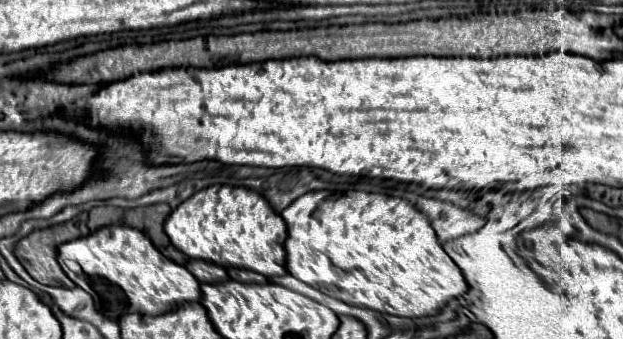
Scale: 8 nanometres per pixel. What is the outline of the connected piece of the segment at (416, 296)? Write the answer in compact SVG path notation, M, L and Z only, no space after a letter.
M310 191L290 203L280 215L288 225L290 239L294 239L294 245L300 249L298 257L308 265L310 273L318 277L316 289L322 287L332 297L348 301L350 305L398 317L428 317L436 315L450 299L468 291L460 267L438 243L436 233L428 225L428 217L404 199L364 191Z

